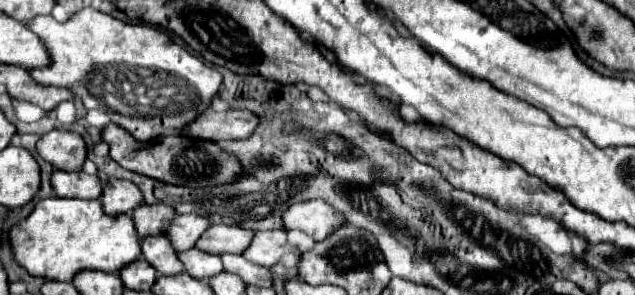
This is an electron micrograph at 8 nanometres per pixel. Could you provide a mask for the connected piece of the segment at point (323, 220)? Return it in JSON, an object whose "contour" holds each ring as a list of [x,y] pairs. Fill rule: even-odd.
{"contour":[[[320,199],[292,205],[282,219],[286,229],[300,229],[310,237],[314,237],[316,241],[326,239],[346,223],[340,211],[336,211],[332,205]]]}

